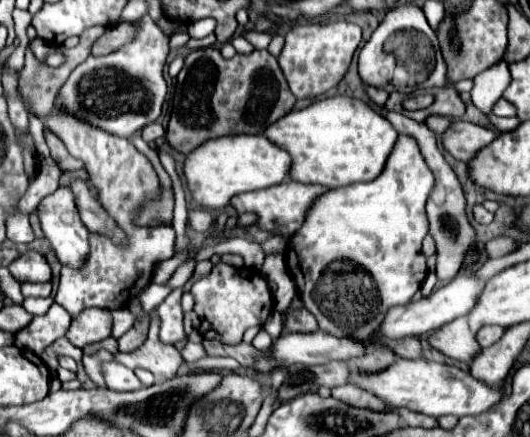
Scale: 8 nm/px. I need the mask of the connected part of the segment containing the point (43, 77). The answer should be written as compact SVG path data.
M89 27L89 31L85 31L85 33L81 35L77 47L73 47L73 49L61 47L59 51L61 51L63 57L65 57L65 63L63 63L61 67L47 67L47 65L43 65L29 49L25 51L25 65L23 65L23 69L19 71L19 75L17 75L17 91L23 95L23 103L25 103L25 109L27 109L29 113L33 113L33 115L37 115L39 119L43 119L43 117L47 117L47 115L53 111L55 93L59 93L59 89L61 89L61 85L67 81L69 73L71 73L79 63L83 63L83 61L89 57L91 43L95 43L95 39L97 39L103 31L105 31L105 27Z

